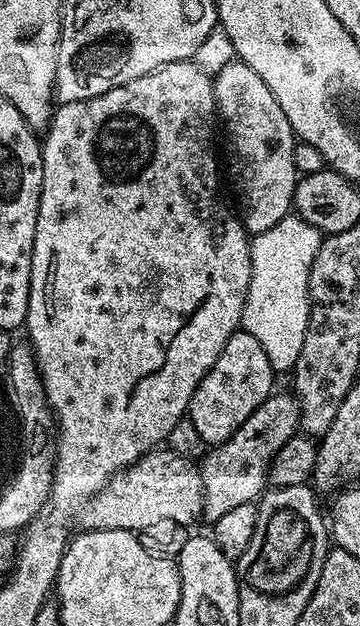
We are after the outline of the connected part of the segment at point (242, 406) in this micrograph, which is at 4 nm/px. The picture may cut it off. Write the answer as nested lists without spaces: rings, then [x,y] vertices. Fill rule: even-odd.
[[[238,329],[230,341],[226,341],[226,349],[218,353],[218,361],[214,361],[198,389],[194,389],[194,397],[188,406],[187,418],[198,429],[202,441],[207,445],[227,441],[246,421],[246,417],[250,417],[250,413],[254,413],[254,409],[273,394],[272,378],[274,372],[270,361],[266,361],[262,345],[258,345],[248,331]]]

